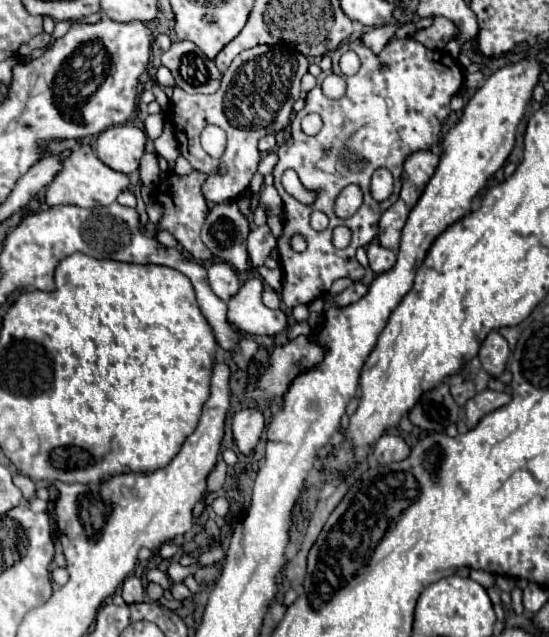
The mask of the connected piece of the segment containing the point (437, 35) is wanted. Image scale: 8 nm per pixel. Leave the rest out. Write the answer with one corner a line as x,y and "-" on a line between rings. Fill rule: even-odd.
437,16
433,26
431,28
423,28
421,32
413,34
413,38
421,44
425,44
427,48
431,50
441,50
445,48
445,44
453,38
459,36
459,30
457,26
449,20
449,18
443,18
443,16

